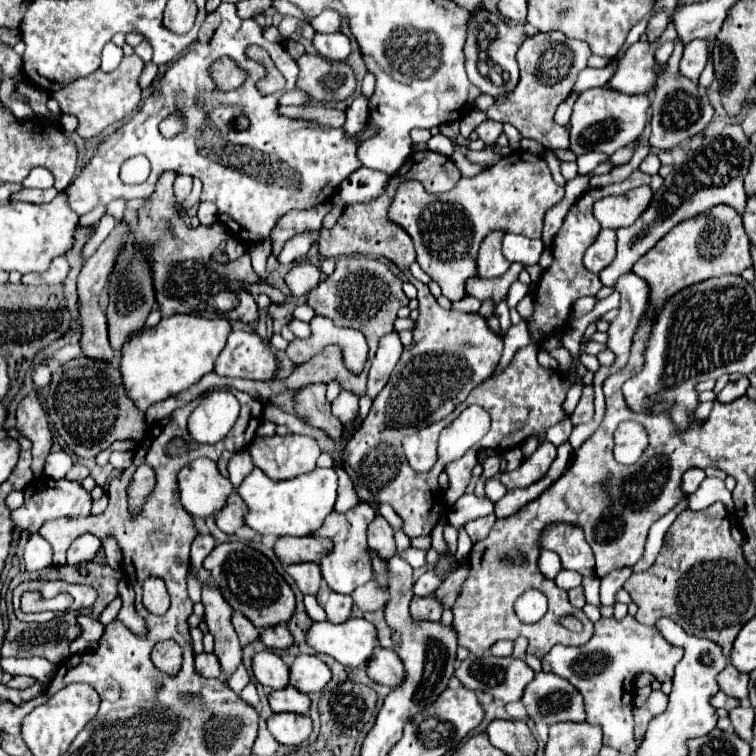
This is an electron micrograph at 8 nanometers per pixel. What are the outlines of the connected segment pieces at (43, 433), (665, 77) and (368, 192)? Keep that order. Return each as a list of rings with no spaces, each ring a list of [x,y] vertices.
[[[37,392],[29,394],[19,404],[19,408],[17,408],[17,430],[21,430],[21,434],[33,442],[31,470],[37,476],[43,472],[45,460],[47,460],[51,444],[53,444],[49,422],[47,422],[47,416],[43,412],[43,406],[41,406]]]
[[[675,44],[675,50],[667,62],[667,66],[663,68],[661,76],[657,78],[653,96],[651,96],[651,136],[649,136],[649,144],[657,150],[669,150],[677,144],[681,144],[683,140],[699,134],[701,130],[705,130],[715,114],[715,108],[711,106],[709,98],[699,90],[699,86],[695,82],[691,82],[689,78],[685,78],[683,74],[679,74],[679,60],[681,60],[681,52],[683,48],[679,48],[679,44]]]
[[[357,168],[355,172],[351,172],[351,176],[347,176],[339,184],[339,188],[333,196],[333,204],[343,208],[353,202],[373,200],[385,190],[387,180],[389,180],[389,176],[383,172],[375,172],[369,168]]]

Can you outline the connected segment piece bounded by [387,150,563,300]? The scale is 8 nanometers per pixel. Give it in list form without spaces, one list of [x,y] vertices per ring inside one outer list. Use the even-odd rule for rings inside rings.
[[[515,150],[511,156],[505,156],[497,164],[485,168],[479,176],[461,178],[451,192],[429,194],[423,190],[423,186],[417,180],[403,180],[395,190],[395,198],[389,206],[387,220],[403,228],[413,238],[419,266],[423,268],[425,274],[431,276],[431,280],[435,280],[441,286],[443,296],[447,296],[449,300],[461,300],[465,296],[465,282],[477,276],[475,260],[483,238],[491,230],[505,230],[505,232],[515,232],[529,238],[541,238],[543,216],[547,208],[557,204],[561,198],[563,198],[563,186],[555,184],[547,162],[541,156],[535,156],[531,152]]]

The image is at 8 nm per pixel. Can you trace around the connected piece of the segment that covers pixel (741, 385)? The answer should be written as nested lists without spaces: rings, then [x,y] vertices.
[[[741,376],[737,382],[729,382],[719,394],[717,394],[717,400],[719,402],[723,402],[723,404],[727,404],[727,402],[733,402],[733,400],[737,400],[737,398],[741,398],[741,396],[745,396],[745,392],[747,392],[747,388],[750,386],[750,381],[746,376]]]

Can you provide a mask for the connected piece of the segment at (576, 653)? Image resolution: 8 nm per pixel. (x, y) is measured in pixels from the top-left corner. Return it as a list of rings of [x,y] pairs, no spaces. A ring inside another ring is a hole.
[[[625,616],[621,622],[615,618],[601,618],[595,622],[591,640],[583,646],[555,646],[541,658],[541,670],[567,678],[585,698],[585,712],[591,724],[603,728],[603,744],[617,748],[619,752],[635,752],[633,740],[633,710],[629,710],[629,676],[637,672],[651,672],[661,682],[673,678],[673,670],[679,662],[681,648],[669,644],[657,628],[639,624],[633,616]]]

